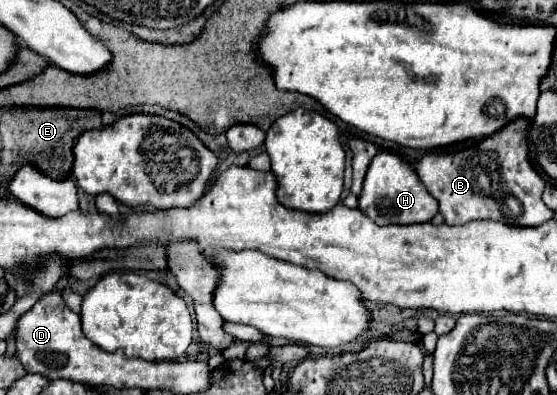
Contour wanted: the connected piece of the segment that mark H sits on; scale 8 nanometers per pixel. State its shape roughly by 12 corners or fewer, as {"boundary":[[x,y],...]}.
{"boundary":[[398,155],[372,159],[358,201],[378,225],[426,223],[438,201]]}

